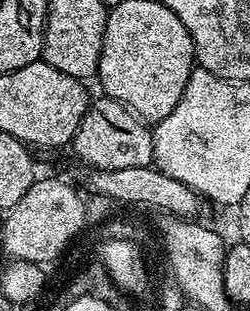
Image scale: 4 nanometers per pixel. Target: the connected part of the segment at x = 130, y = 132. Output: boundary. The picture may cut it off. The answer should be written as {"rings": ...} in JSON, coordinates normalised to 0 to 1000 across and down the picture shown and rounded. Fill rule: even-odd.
{"rings":[[[396,305],[396,315],[368,322],[340,357],[340,383],[324,383],[324,408],[308,408],[308,434],[292,457],[292,482],[336,518],[364,531],[368,547],[416,543],[420,550],[500,550],[500,537],[564,537],[604,531],[616,521],[612,498],[612,428],[576,392],[560,389],[520,350],[424,305]]]}

